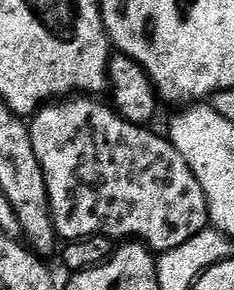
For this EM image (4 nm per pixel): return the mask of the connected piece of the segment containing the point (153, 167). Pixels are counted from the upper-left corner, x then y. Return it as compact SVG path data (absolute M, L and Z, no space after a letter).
M66 97L60 101L46 103L36 115L32 116L31 122L28 124L31 145L35 145L35 157L39 157L39 165L43 169L43 177L47 181L49 208L53 214L53 224L58 236L62 240L68 241L92 235L106 235L114 241L143 243L154 253L179 249L179 245L183 245L183 241L195 237L195 233L210 226L207 197L204 195L202 185L199 185L199 181L180 155L179 150L169 142L164 134L156 135L149 127L140 127L129 123L123 116L117 114L108 102L100 103L101 101L97 97Z

